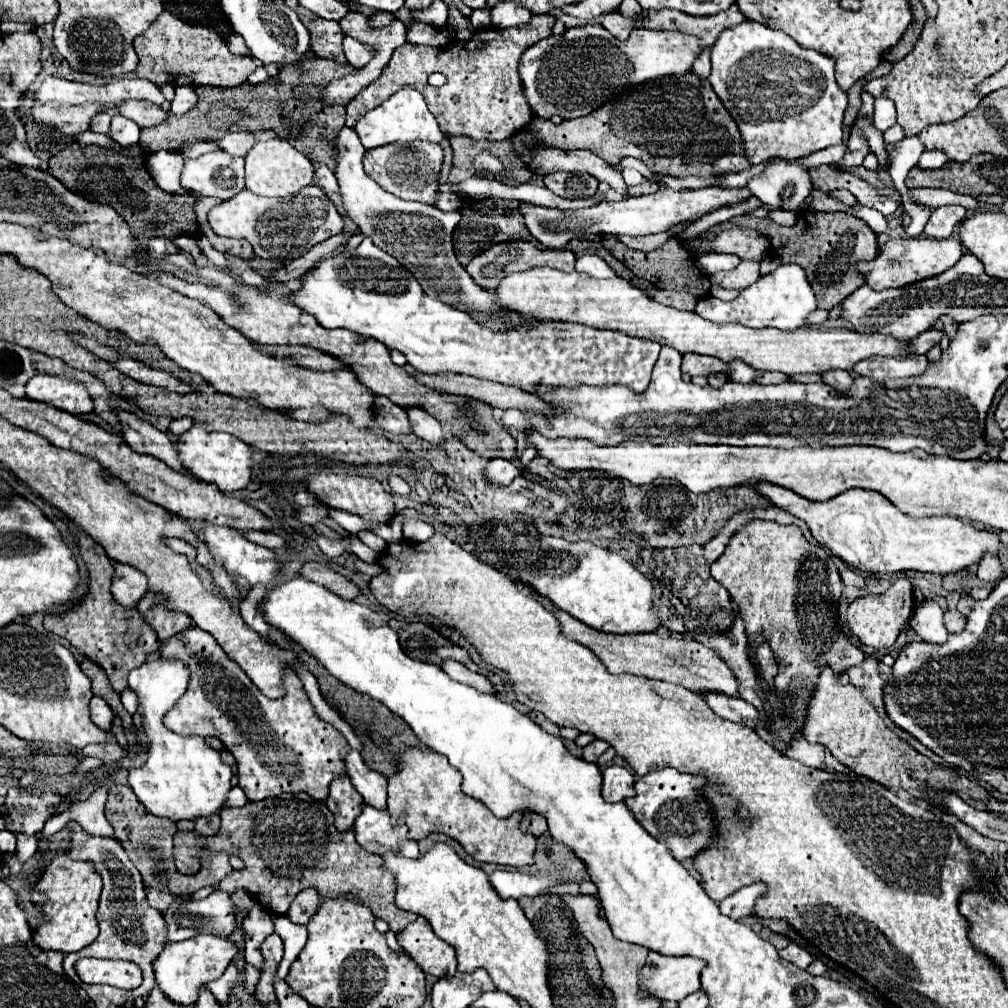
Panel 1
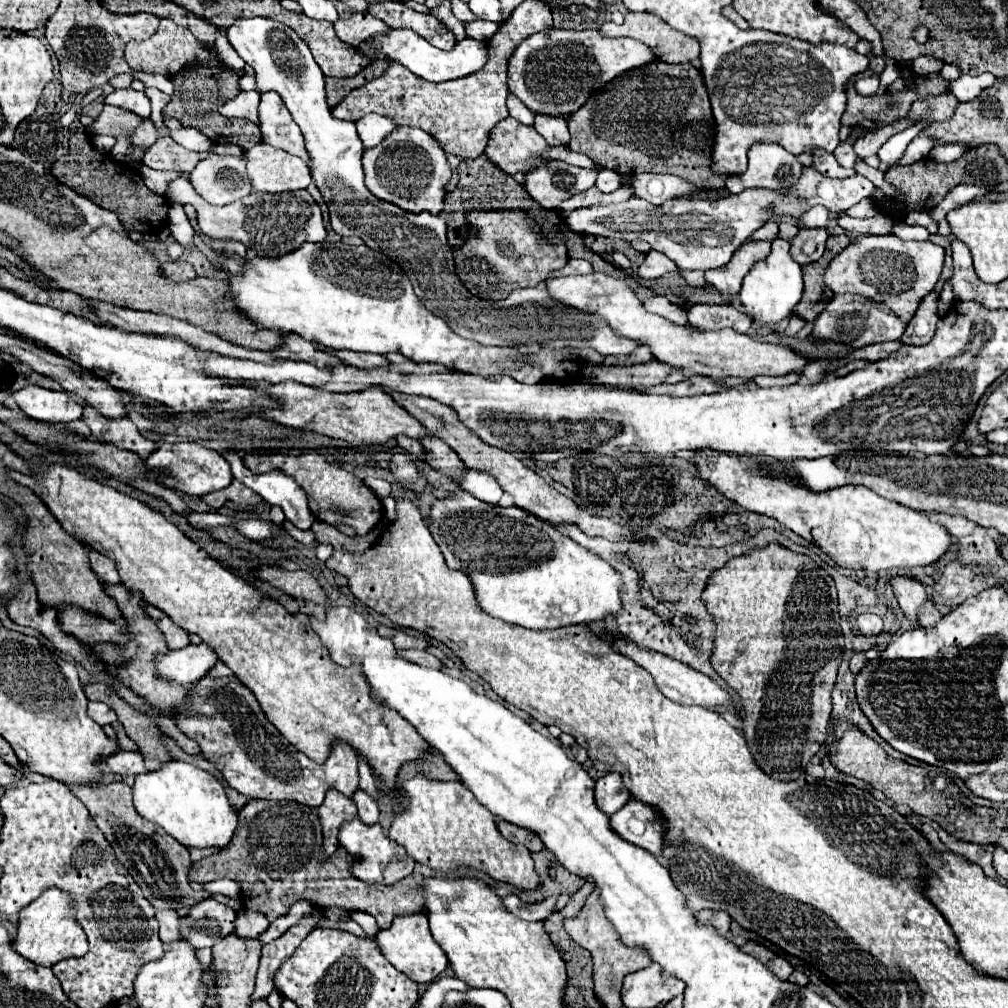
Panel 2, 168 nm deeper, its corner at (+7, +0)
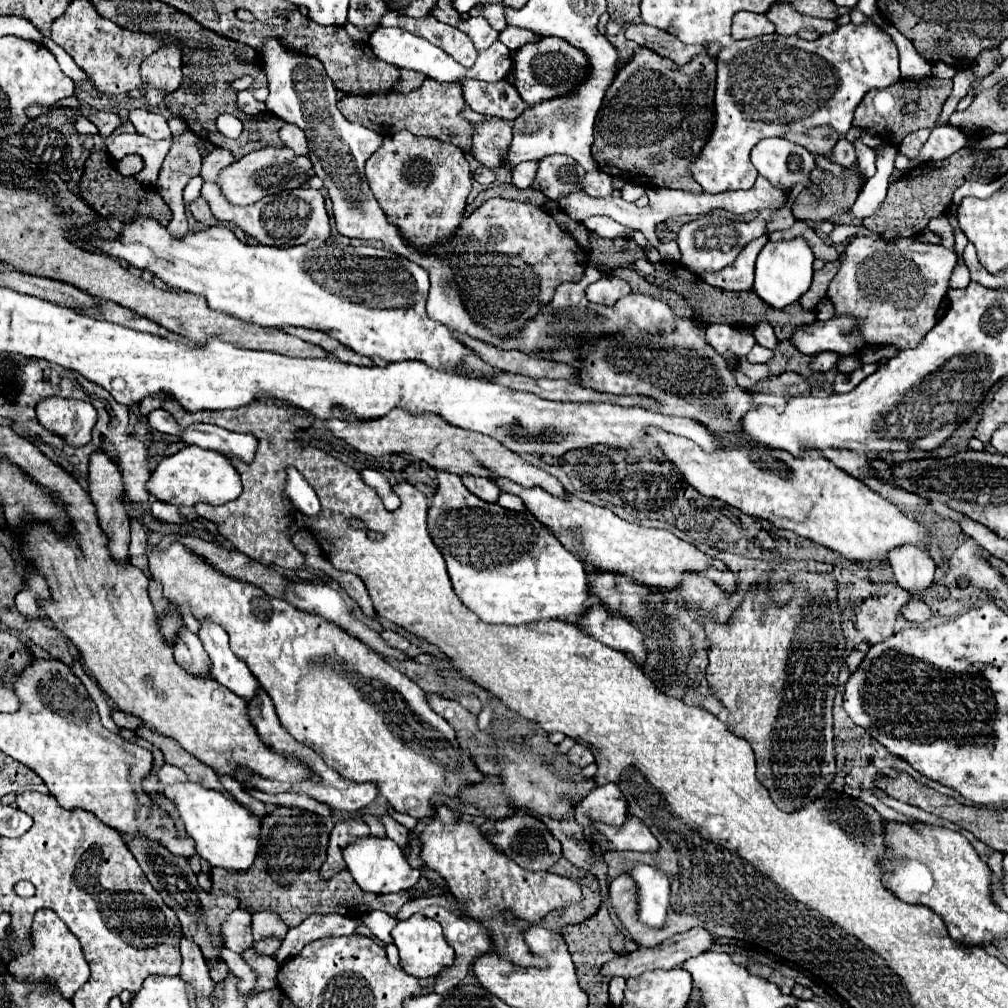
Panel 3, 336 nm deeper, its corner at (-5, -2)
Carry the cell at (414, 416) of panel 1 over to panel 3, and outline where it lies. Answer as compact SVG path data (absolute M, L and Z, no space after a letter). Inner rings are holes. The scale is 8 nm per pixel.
M464 474L464 476L460 476L462 478L462 484L472 492L472 494L476 494L478 498L482 498L482 500L492 500L492 502L496 502L498 500L498 496L500 496L500 490L498 490L498 486L494 484L494 482L490 482L488 478L472 478L472 474Z

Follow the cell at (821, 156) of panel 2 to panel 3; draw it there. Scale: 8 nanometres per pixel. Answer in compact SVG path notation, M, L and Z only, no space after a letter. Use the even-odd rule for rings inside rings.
M812 128L806 134L786 134L788 140L798 142L800 146L804 146L806 150L810 150L812 154L820 154L824 158L832 158L832 148L838 142L838 136L834 130L830 128Z

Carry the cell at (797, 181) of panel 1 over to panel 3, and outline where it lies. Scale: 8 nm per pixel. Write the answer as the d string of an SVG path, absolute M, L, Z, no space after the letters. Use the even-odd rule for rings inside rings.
M766 138L752 148L752 164L772 186L790 192L794 186L810 188L808 174L816 166L814 156L784 138Z

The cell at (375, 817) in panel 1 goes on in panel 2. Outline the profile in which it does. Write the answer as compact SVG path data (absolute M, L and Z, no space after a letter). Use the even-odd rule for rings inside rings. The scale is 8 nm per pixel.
M358 818L342 824L338 832L338 844L348 852L348 856L354 856L354 864L350 866L350 874L366 884L396 884L398 880L406 878L414 870L414 860L406 854L406 850L398 844L394 844L388 836L384 836L380 824L366 826Z

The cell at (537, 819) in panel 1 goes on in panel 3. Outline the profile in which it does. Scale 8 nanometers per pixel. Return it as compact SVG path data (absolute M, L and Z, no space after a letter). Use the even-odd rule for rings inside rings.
M514 814L514 816L502 818L502 822L496 820L496 832L490 834L490 840L498 850L508 854L518 866L526 870L548 870L562 856L560 842L550 834L544 822L528 814Z

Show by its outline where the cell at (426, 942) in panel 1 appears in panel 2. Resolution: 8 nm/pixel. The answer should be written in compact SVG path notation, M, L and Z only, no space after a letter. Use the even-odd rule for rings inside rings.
M424 912L412 914L412 916L398 916L390 928L380 930L376 934L376 942L386 956L386 960L402 974L406 974L414 982L432 982L438 978L446 966L448 958L442 948L438 948L438 942L434 942L430 928L428 928L428 918Z

